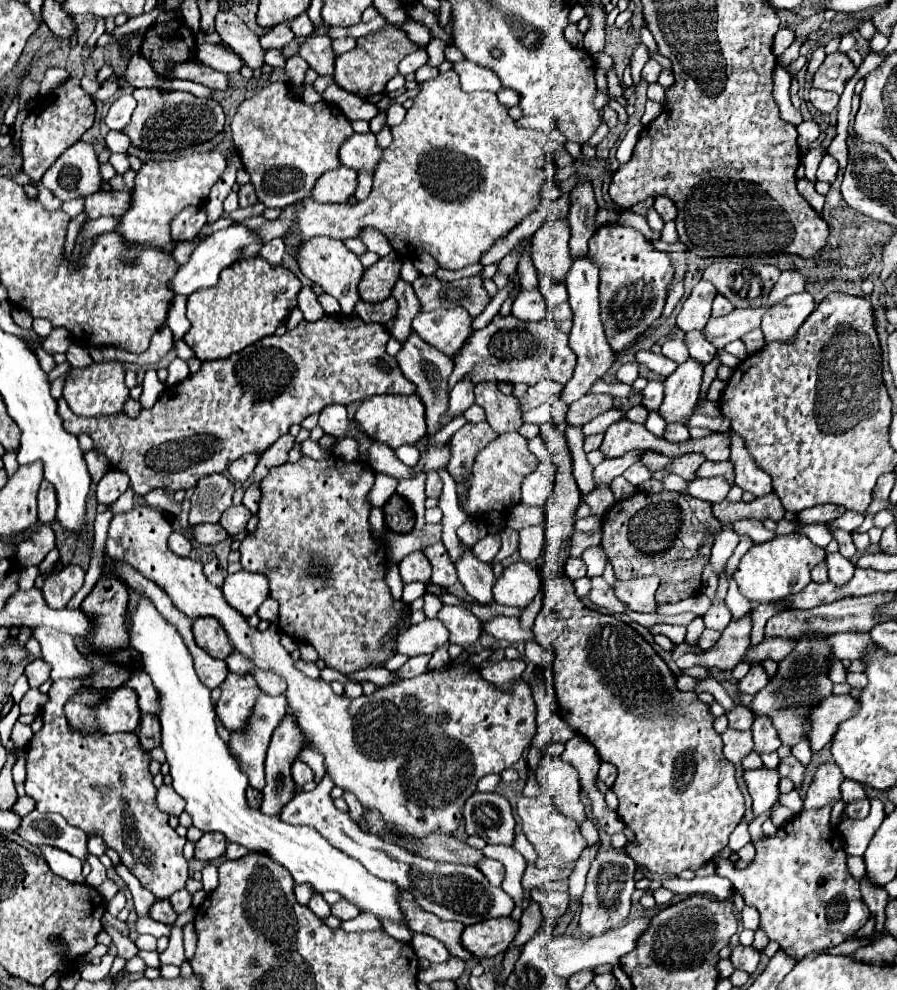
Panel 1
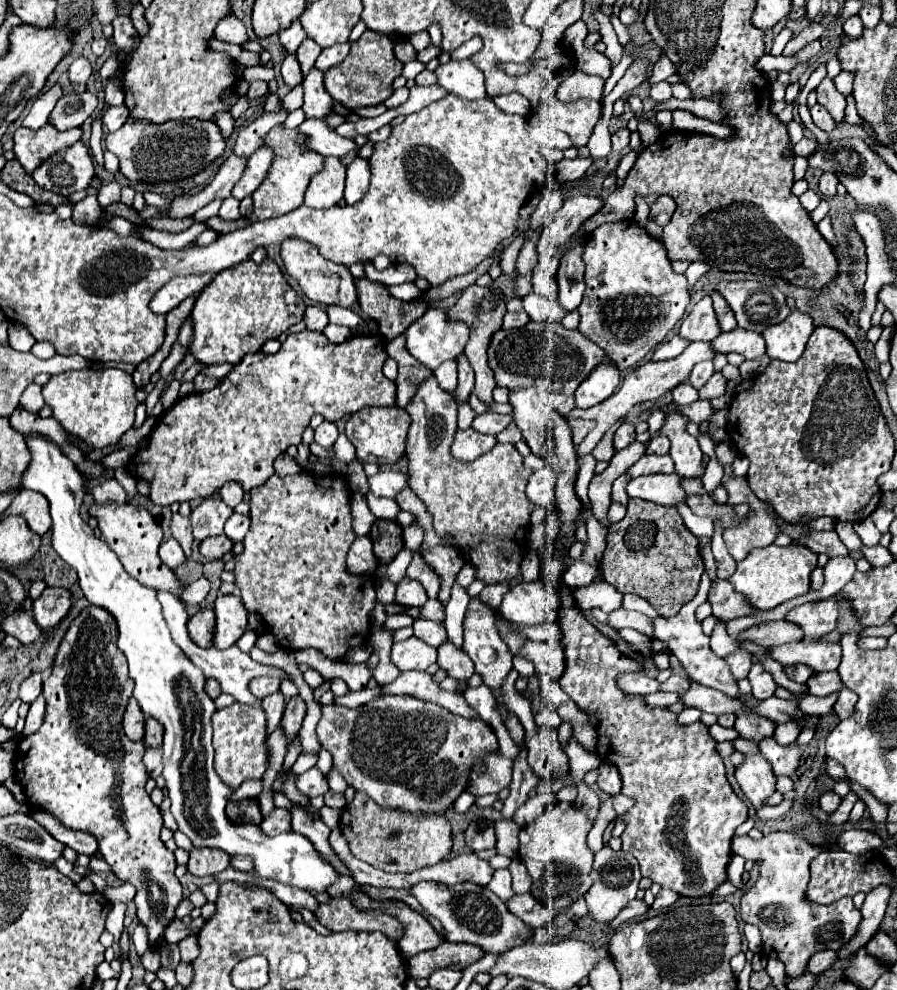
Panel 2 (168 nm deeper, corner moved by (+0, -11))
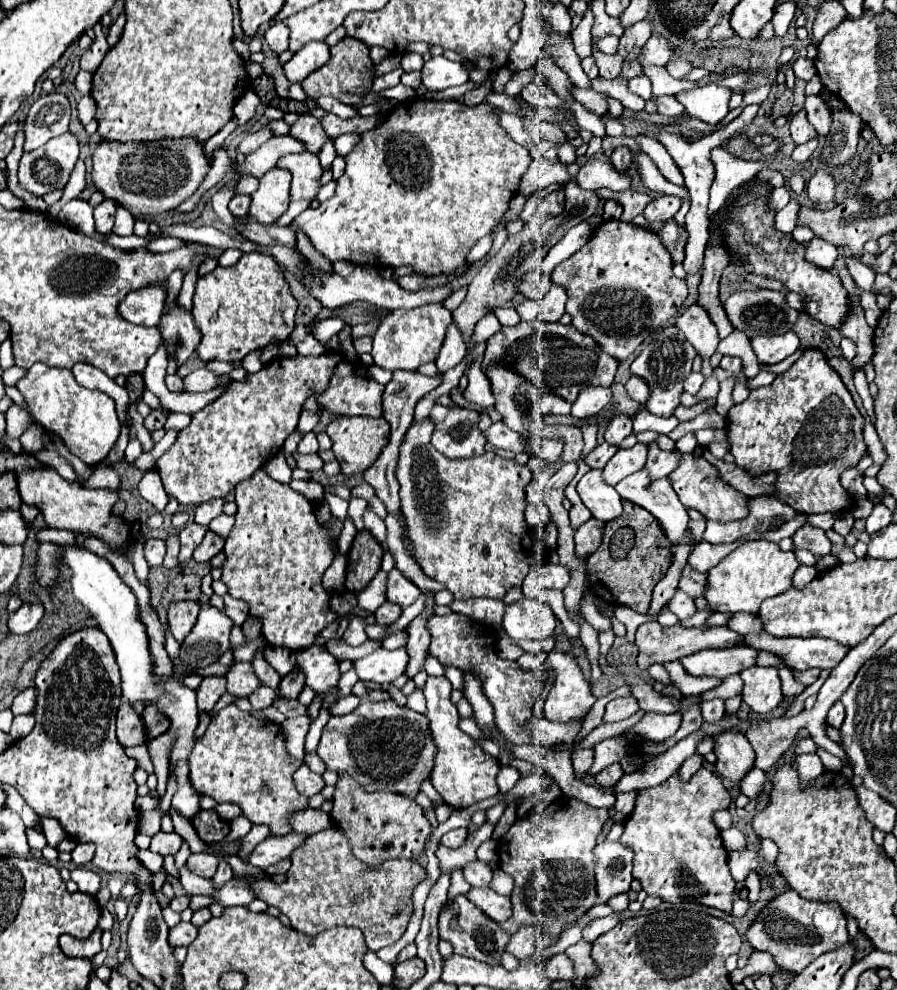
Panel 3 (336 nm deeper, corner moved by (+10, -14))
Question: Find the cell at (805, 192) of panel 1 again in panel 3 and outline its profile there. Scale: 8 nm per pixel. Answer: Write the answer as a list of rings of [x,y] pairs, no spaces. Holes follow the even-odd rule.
[[[815,236],[809,242],[809,246],[807,246],[807,260],[815,262],[819,266],[825,266],[825,270],[831,270],[835,258],[837,258],[837,248],[831,242],[827,242],[827,240],[819,238],[819,236]]]

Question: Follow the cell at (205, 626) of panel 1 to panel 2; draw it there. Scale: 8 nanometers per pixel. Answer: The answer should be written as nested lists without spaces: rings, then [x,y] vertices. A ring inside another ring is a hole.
[[[201,609],[199,613],[195,613],[189,619],[187,629],[189,629],[189,635],[191,635],[193,643],[197,643],[199,647],[211,647],[211,643],[213,643],[213,629],[215,629],[213,609]]]

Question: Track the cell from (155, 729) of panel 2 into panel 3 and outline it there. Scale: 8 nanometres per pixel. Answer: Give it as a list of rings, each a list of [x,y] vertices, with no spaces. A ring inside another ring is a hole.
[[[147,706],[143,710],[143,722],[145,722],[145,732],[147,732],[147,740],[153,740],[157,736],[161,736],[163,732],[167,732],[167,724],[163,714],[157,714],[157,710],[153,710],[153,706]]]

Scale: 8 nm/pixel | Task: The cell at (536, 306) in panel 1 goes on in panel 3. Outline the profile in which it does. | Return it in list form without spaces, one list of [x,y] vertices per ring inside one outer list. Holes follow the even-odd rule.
[[[487,314],[485,318],[481,318],[481,322],[477,322],[475,326],[475,332],[473,332],[473,342],[485,342],[489,340],[493,334],[497,334],[501,330],[501,322],[497,320],[495,314]]]

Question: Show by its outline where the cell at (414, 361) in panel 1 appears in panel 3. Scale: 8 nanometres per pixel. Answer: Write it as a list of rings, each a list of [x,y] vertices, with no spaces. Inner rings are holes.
[[[431,418],[409,426],[399,448],[395,472],[401,486],[399,496],[401,510],[407,518],[407,534],[417,546],[417,562],[429,578],[443,582],[447,590],[453,592],[455,600],[479,596],[503,598],[509,588],[521,586],[539,550],[535,548],[535,538],[527,538],[529,524],[525,522],[525,486],[531,480],[531,472],[527,466],[519,466],[495,452],[459,460],[445,458],[431,446],[433,430],[435,424]]]

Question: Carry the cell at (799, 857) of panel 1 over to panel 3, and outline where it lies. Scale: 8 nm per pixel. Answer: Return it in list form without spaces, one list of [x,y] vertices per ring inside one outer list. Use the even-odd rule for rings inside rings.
[[[785,890],[757,914],[753,924],[747,928],[745,938],[755,950],[769,952],[781,968],[799,974],[817,956],[845,944],[849,934],[845,928],[845,912],[837,902],[809,902],[795,890]]]

